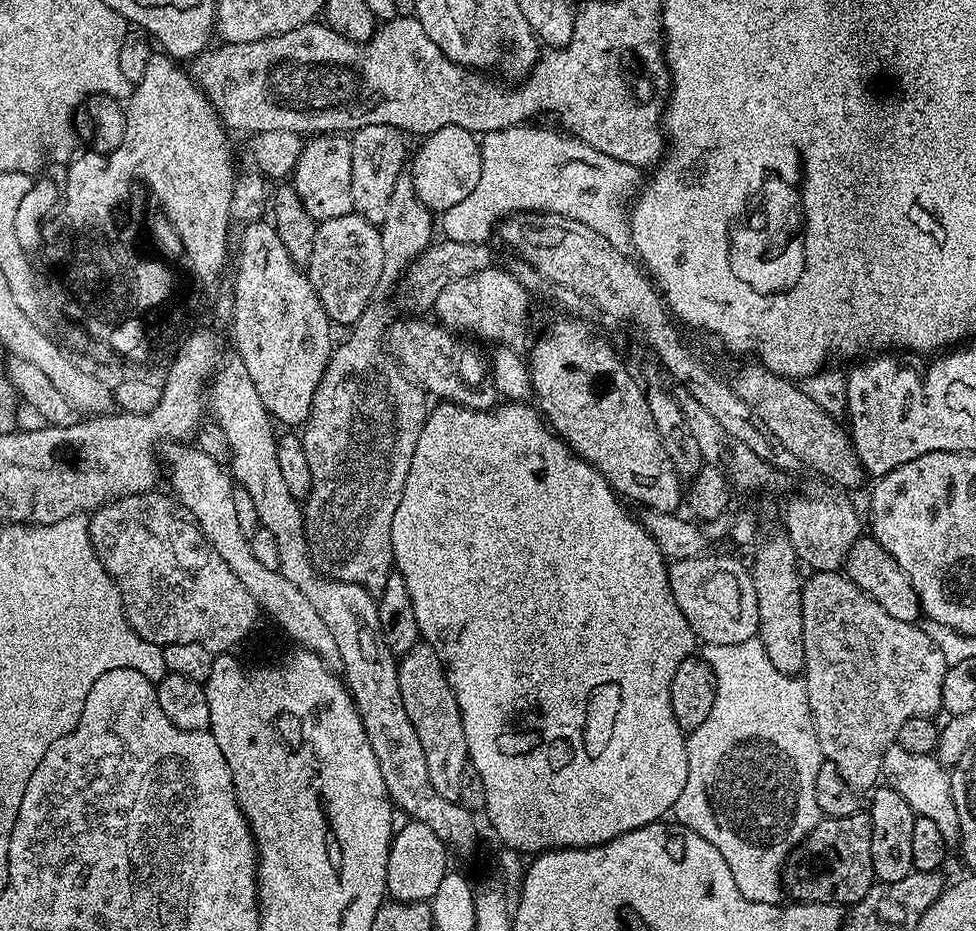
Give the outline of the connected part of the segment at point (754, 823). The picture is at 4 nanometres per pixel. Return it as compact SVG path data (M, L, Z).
M758 638L730 646L704 644L702 650L702 658L712 667L716 679L714 706L706 722L687 733L686 786L682 786L671 815L680 827L706 838L726 858L726 866L734 874L734 886L742 890L747 900L779 904L785 860L822 819L818 800L814 798L814 782L822 757L812 725L808 692L803 679L772 665Z

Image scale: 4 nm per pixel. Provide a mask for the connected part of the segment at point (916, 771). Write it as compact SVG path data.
M893 743L892 747L884 751L882 763L882 776L887 787L893 788L916 811L917 816L930 818L930 822L936 823L942 838L950 846L960 843L960 827L958 826L958 810L954 806L954 798L950 790L952 781L949 769L936 759L935 755L923 756L922 754L910 754L908 750L902 750L902 746Z

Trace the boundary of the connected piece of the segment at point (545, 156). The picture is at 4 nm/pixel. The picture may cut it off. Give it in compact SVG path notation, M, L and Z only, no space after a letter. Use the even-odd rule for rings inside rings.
M513 126L503 128L497 132L485 132L482 139L479 141L480 158L482 160L482 170L478 182L474 186L474 190L470 190L470 194L466 194L466 198L462 198L462 202L458 202L458 206L450 206L450 210L446 210L439 217L438 228L444 231L443 235L447 239L454 242L470 242L471 244L483 244L491 241L491 236L494 236L494 229L500 224L504 217L515 214L515 212L549 212L554 215L569 216L572 219L577 219L585 226L590 226L593 230L598 230L602 237L608 238L610 244L615 249L627 253L632 246L632 235L630 234L630 226L628 225L628 214L630 211L630 201L637 195L638 189L642 184L641 169L618 162L614 158L610 158L610 154L602 154L602 150L594 150L594 146L590 146L586 142L577 140L571 134L561 134L559 131L551 132L548 128L532 128L536 126Z

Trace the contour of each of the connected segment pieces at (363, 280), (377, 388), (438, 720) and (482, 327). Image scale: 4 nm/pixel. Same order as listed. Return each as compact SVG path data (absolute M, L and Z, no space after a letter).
M356 213L321 221L316 228L312 254L306 265L306 275L323 309L334 324L351 319L352 306L365 305L370 294L384 276L385 254L379 227L368 223Z
M365 307L360 317L355 317L356 325L352 333L333 347L332 357L328 360L299 437L306 450L306 463L310 466L312 479L312 489L302 504L304 534L308 538L316 567L325 576L370 586L371 591L378 594L394 570L390 538L394 510L398 510L398 502L402 502L406 474L410 474L410 458L414 458L414 446L418 446L418 434L428 418L430 404L427 404L429 401L424 389L397 364L388 351L384 316L370 307Z
M417 642L405 656L399 657L398 690L402 694L402 706L406 706L406 718L410 718L410 726L414 726L418 734L418 742L422 742L422 750L426 753L426 771L430 774L430 782L434 785L434 790L438 790L442 798L459 801L462 770L466 770L466 766L470 763L466 746L466 730L462 730L462 714L458 710L456 695L448 681L448 673L445 672L438 654L434 654L429 644Z
M493 266L474 274L466 274L466 278L458 278L446 285L436 299L434 316L449 330L457 333L473 332L484 340L493 340L493 345L520 350L530 340L528 299L528 289L522 286L522 282L518 282L511 271L504 269L503 272L499 266Z

